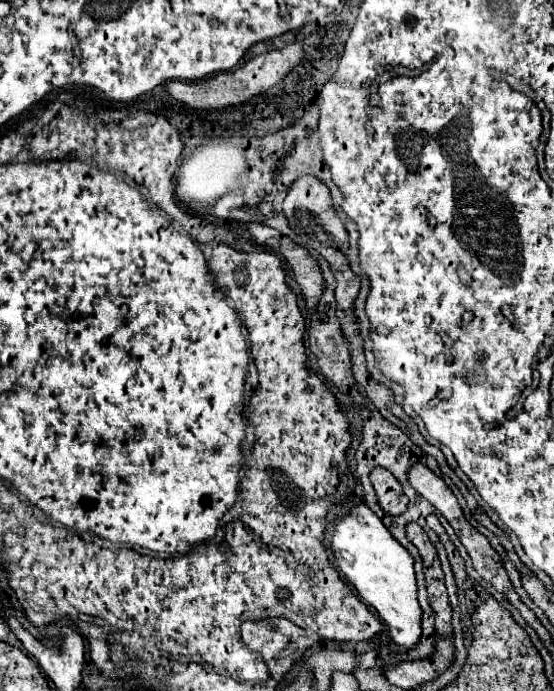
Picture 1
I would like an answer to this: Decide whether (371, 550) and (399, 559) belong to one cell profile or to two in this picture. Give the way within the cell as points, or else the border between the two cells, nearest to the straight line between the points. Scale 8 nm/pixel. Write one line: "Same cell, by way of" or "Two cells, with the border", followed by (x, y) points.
Same cell, by way of (385, 548)

